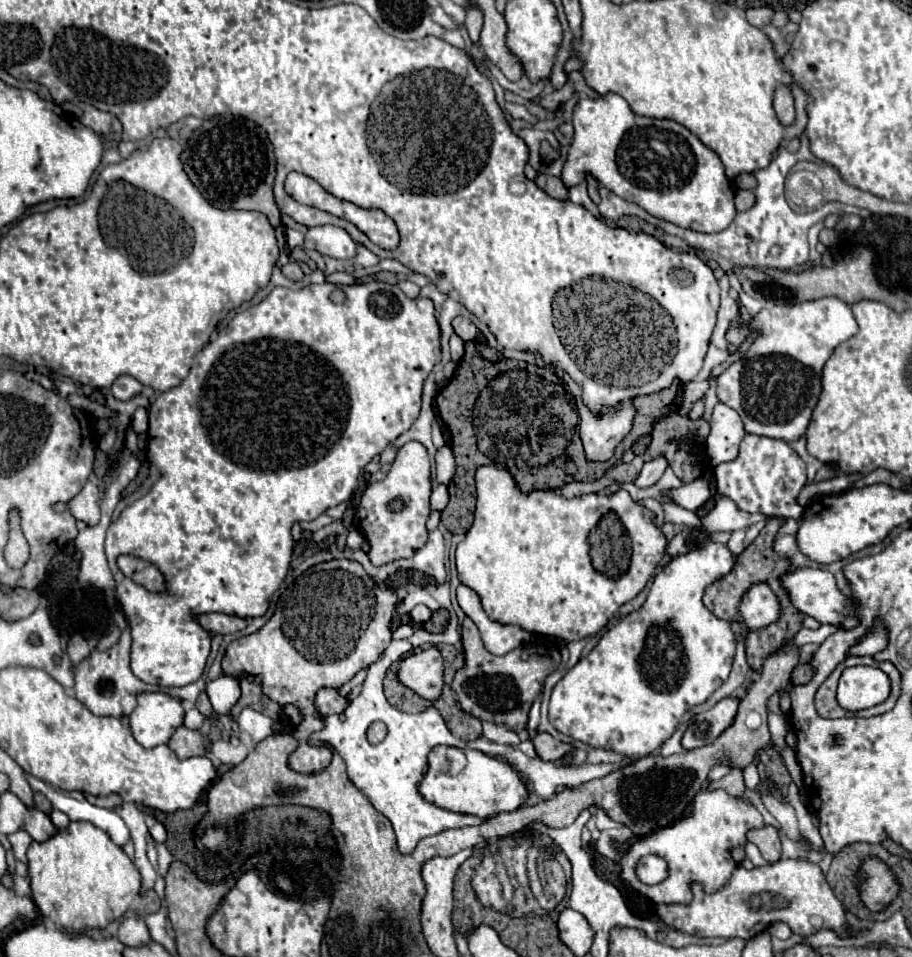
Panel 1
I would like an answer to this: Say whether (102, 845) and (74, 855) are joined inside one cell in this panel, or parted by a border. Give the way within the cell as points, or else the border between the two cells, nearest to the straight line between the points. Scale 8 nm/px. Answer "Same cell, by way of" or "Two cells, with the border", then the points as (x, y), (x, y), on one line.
Same cell, by way of (88, 847)

